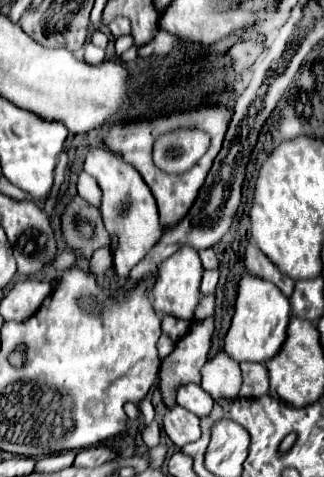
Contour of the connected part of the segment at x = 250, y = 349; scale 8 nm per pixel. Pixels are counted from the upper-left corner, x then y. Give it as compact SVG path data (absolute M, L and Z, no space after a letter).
M242 274L238 282L238 296L234 306L234 316L230 328L224 336L224 352L232 356L236 362L260 362L270 360L282 346L286 338L286 326L290 320L290 302L288 298L272 284L262 278L252 278L250 274Z

